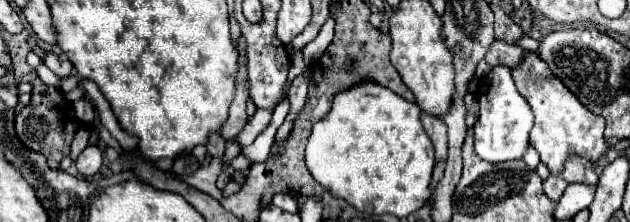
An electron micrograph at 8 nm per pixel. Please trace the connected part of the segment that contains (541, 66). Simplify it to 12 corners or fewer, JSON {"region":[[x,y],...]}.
{"region":[[527,51],[511,75],[535,115],[529,143],[551,173],[599,161],[603,117]]}

